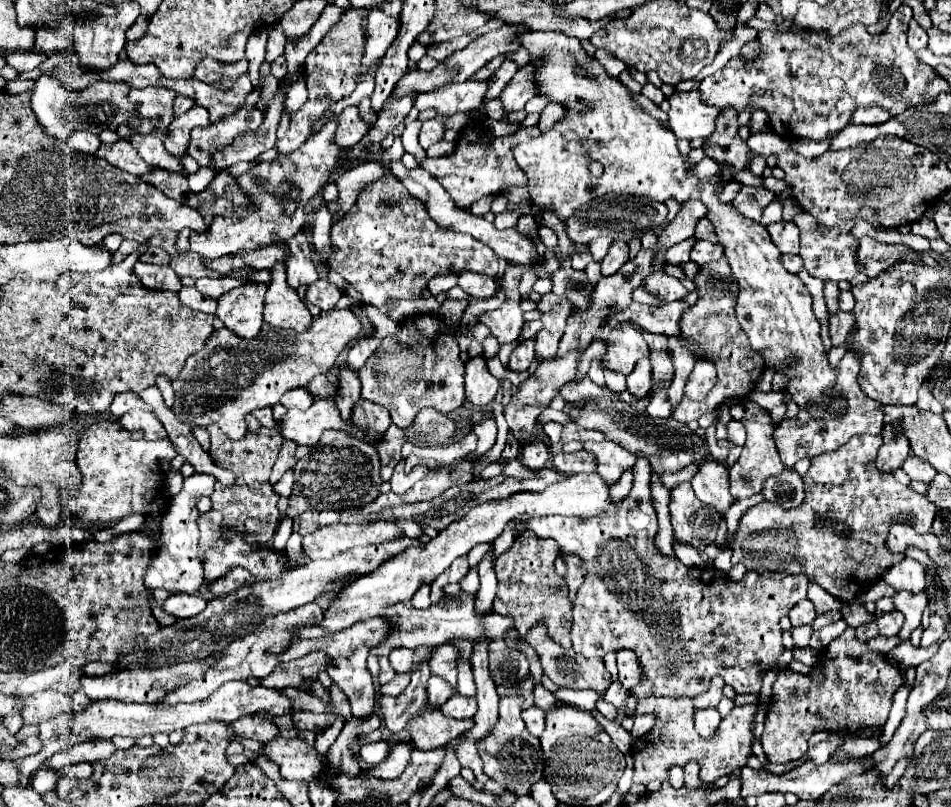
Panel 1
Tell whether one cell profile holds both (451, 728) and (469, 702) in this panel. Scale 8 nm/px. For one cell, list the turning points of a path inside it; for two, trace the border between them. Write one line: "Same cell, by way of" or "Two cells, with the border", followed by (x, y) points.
Two cells, with the border (439, 709), (445, 716), (450, 716), (454, 719), (462, 720), (474, 718)

